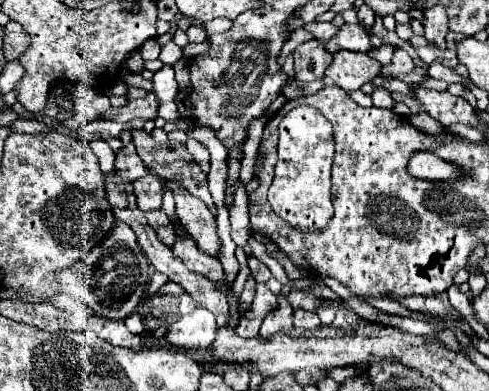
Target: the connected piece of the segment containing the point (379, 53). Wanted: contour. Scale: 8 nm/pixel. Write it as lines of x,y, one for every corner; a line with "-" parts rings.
383,44
381,48
371,48
371,50
369,50
369,56
371,56
371,58
375,58
377,62
381,62
381,64
389,64
389,62
391,62
393,52
395,52
395,46

